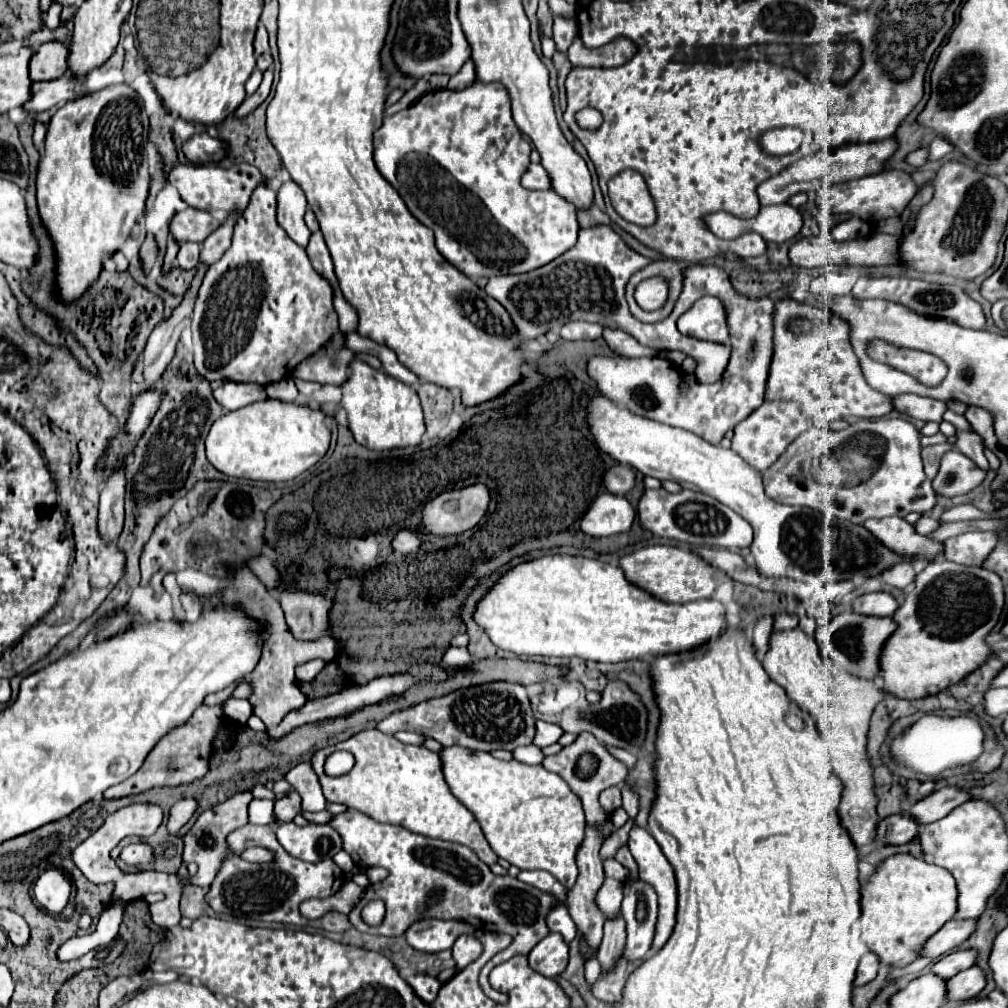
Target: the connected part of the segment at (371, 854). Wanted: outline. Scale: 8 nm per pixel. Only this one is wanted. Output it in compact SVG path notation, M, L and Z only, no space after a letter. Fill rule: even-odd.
M357 810L339 814L329 824L335 826L335 830L341 834L343 850L349 852L349 856L355 860L355 864L359 868L383 866L389 870L389 876L385 882L365 888L363 898L349 912L351 926L355 930L367 932L367 934L403 936L405 928L409 928L417 920L445 918L445 920L463 920L481 930L489 928L489 930L505 932L505 934L513 936L513 944L507 950L503 950L501 954L493 956L483 966L481 976L479 976L479 984L481 984L483 992L491 1000L505 1004L507 996L489 986L489 972L497 964L503 964L509 958L513 958L515 954L529 954L529 950L549 934L545 918L547 918L551 906L557 904L557 900L551 894L537 890L535 886L519 882L517 878L495 876L489 870L489 866L485 862L481 862L477 858L477 854L471 852L463 844L427 838L421 834L413 834L401 826L393 826L393 824L379 824L373 818L369 818L367 814L357 812ZM432 892L433 894L441 892L441 896L435 904L427 904ZM377 898L385 902L387 914L385 914L385 920L381 926L371 928L361 920L361 910L369 900L377 900Z

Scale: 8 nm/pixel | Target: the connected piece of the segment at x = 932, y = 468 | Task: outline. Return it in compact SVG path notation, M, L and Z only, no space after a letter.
M945 442L945 444L937 444L937 446L927 446L923 448L923 464L925 464L925 474L929 480L935 478L937 470L939 470L939 462L941 462L941 456L949 450L953 450L955 446L951 442Z

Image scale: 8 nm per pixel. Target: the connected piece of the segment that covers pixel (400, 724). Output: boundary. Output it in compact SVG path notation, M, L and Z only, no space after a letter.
M491 682L483 686L455 690L453 694L431 698L407 710L399 710L383 718L377 728L383 734L395 734L399 730L421 732L439 740L443 746L463 746L469 750L491 752L497 748L515 750L533 742L535 736L535 718L531 714L531 702L527 698L525 686L511 682Z

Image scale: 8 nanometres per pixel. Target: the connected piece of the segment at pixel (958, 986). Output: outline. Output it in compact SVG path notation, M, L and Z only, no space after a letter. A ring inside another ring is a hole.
M971 966L961 974L947 980L949 998L953 1000L971 1000L985 988L985 974L979 966Z

